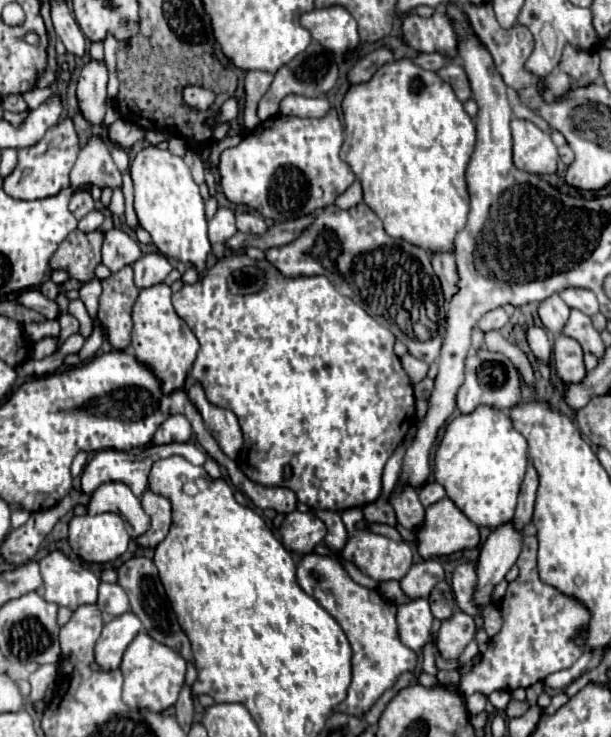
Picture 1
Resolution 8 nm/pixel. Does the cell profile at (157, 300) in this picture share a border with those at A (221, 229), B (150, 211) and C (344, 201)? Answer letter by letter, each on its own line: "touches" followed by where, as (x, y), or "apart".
A: apart
B: apart
C: apart

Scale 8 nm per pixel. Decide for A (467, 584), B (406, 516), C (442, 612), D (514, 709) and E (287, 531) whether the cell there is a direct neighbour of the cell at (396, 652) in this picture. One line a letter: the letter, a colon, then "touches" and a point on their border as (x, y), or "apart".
A: apart
B: apart
C: apart
D: apart
E: touches (307, 553)

